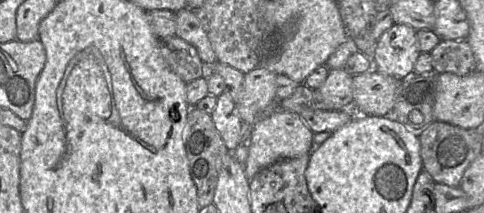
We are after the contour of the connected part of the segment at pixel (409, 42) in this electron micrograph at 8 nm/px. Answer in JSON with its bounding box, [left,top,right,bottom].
[373,24,419,80]

